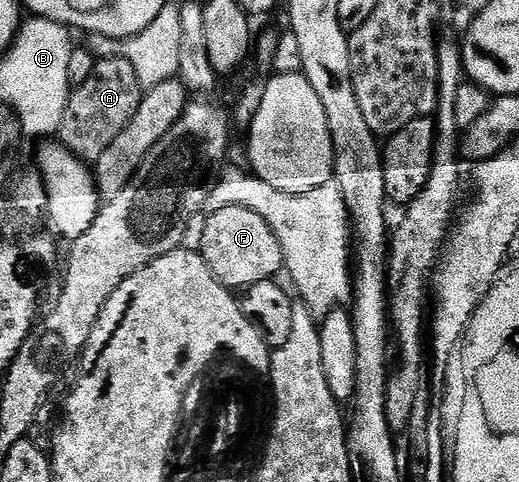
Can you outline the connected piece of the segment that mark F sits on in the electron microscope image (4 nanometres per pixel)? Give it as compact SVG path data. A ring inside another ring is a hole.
M233 204L210 213L201 234L199 250L212 269L232 290L254 287L282 271L281 244L264 215L250 205Z

